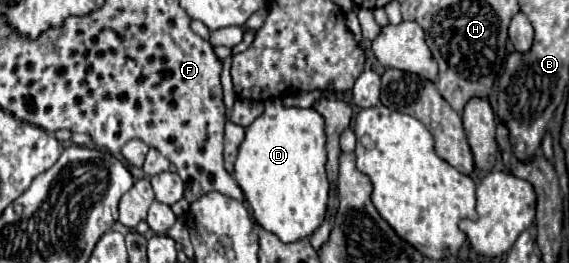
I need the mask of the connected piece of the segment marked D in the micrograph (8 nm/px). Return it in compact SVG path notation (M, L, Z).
M279 98L265 104L265 112L247 126L245 140L239 148L233 178L245 192L251 206L253 220L265 230L277 234L283 242L295 242L299 238L309 238L315 228L323 222L327 214L329 200L329 180L325 172L325 120L315 108L295 108L285 106Z

